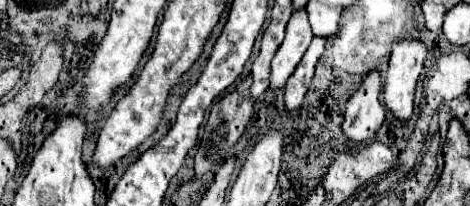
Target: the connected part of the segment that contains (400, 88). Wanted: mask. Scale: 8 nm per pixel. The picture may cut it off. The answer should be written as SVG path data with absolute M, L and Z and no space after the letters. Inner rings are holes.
M401 39L393 43L393 53L385 77L385 105L401 121L413 113L413 97L427 47L419 39Z

